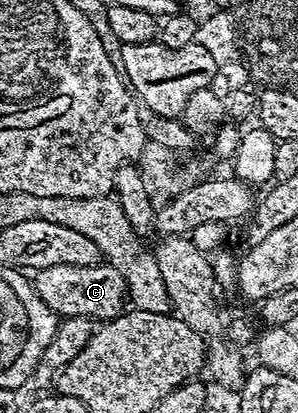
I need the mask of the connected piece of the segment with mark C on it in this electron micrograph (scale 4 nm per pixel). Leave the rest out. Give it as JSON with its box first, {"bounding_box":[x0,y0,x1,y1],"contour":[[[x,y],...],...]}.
{"bounding_box":[35,263,128,323],"contour":[[[101,263],[90,267],[50,267],[35,274],[36,294],[61,318],[86,317],[96,323],[113,321],[125,312],[128,301],[128,280],[114,265]]]}

